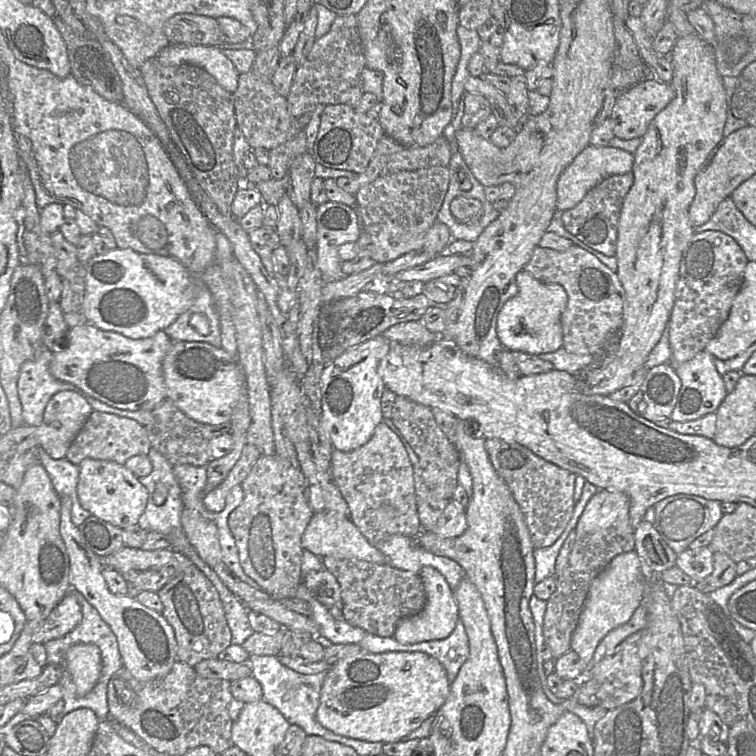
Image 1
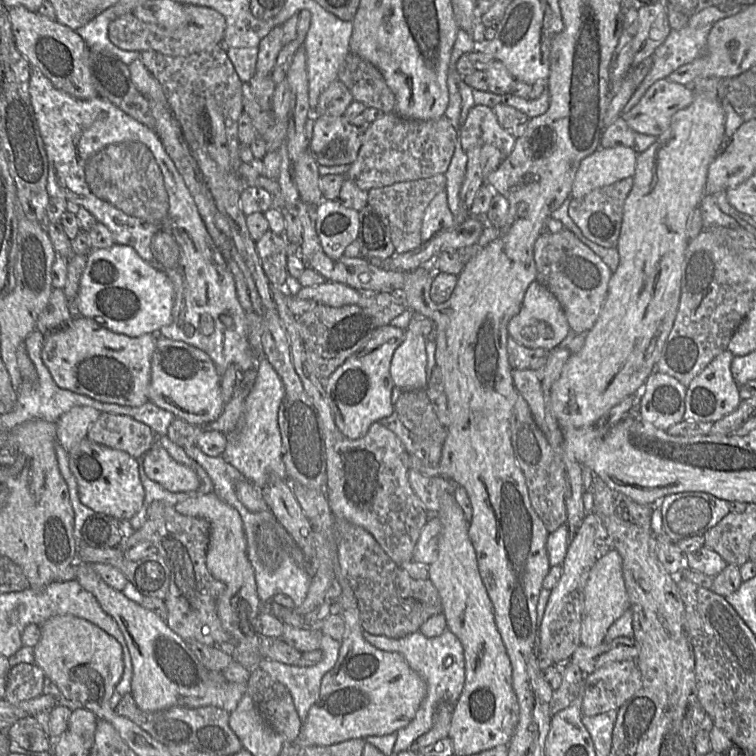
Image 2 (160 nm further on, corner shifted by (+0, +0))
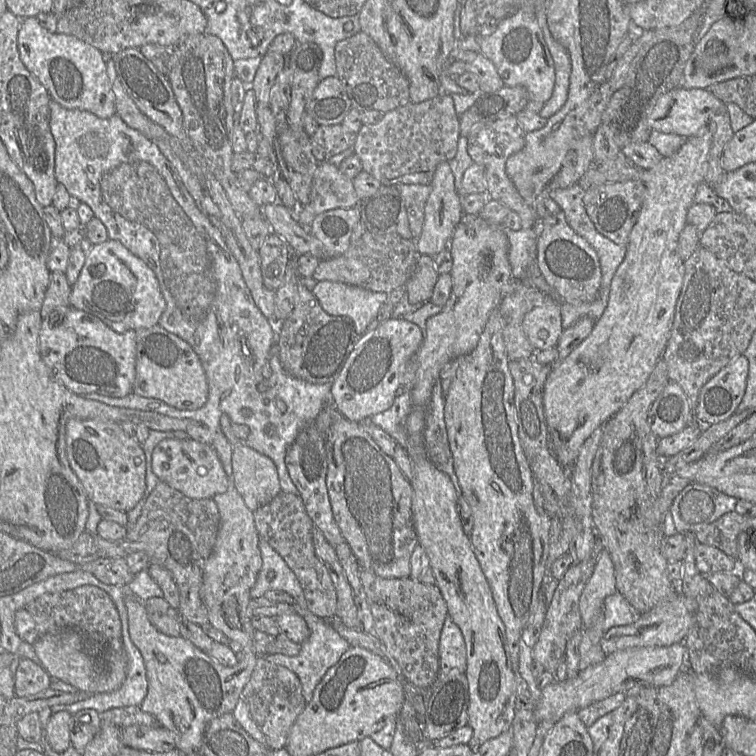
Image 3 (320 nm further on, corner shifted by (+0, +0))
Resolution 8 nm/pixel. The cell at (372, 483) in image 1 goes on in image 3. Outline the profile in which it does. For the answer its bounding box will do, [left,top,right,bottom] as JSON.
[326,414,419,578]

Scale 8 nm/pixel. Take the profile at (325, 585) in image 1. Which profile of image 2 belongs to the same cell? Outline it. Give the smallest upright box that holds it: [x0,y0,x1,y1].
[293,577,426,746]

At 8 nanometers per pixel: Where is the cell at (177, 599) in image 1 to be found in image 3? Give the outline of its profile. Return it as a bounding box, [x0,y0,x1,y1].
[93,483,220,626]

